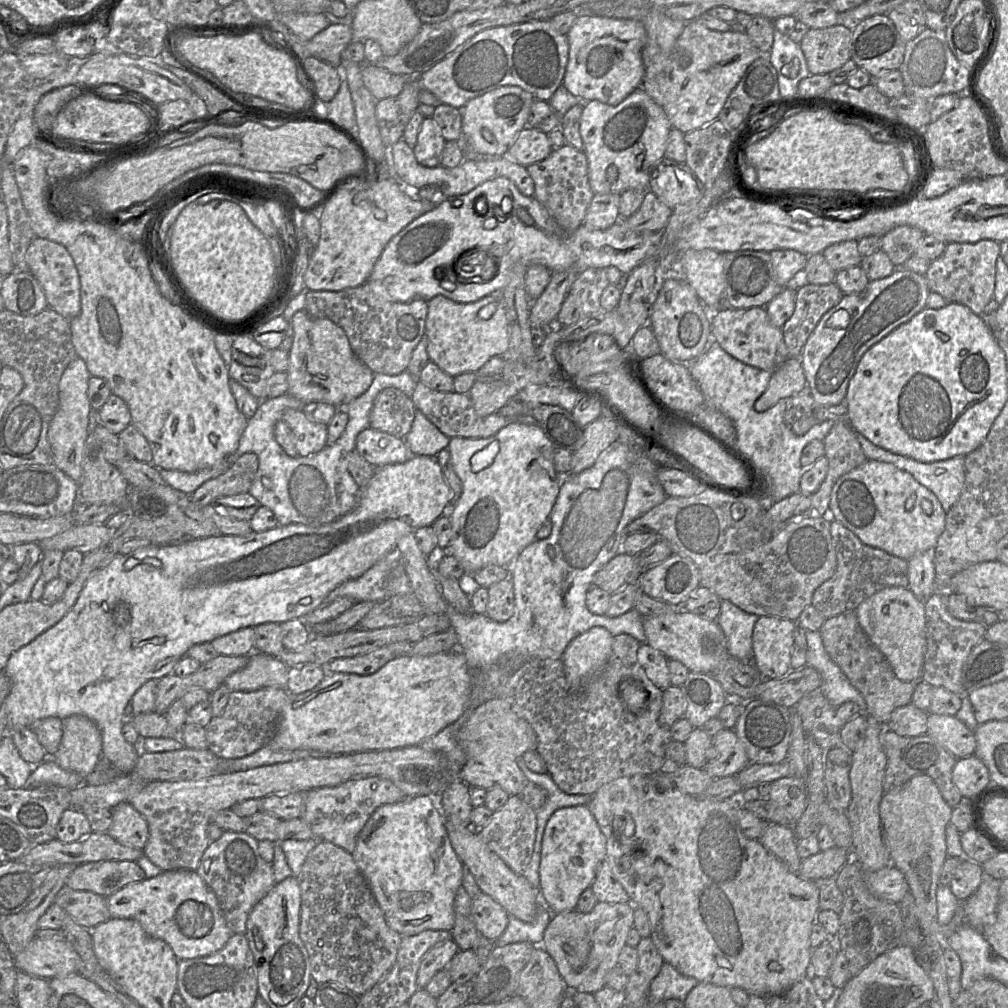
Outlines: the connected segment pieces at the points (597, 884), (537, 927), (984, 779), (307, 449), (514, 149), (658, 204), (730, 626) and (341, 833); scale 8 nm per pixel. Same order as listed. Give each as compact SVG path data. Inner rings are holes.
M606 858L599 864L590 888L597 902L630 903L627 892L615 878Z
M540 903L536 916L532 922L523 922L509 916L505 931L494 942L494 945L507 945L516 942L528 942L539 946L543 941L545 929L553 913L544 903Z
M976 755L958 758L952 780L964 799L975 800L991 783L990 773Z
M287 409L282 420L295 436L300 457L317 453L327 446L327 425L310 420L303 411Z
M526 126L517 135L507 152L507 156L516 163L527 167L546 159L553 149L553 136Z
M652 191L645 192L639 209L629 218L620 218L622 225L635 233L662 232L672 214L672 209Z
M721 600L717 623L727 639L729 655L752 661L752 636L759 616L743 611L729 600Z
M361 776L337 786L318 788L304 793L304 813L301 816L310 827L314 838L343 848L352 854L358 834L370 816L381 806L406 799L393 782L378 776Z

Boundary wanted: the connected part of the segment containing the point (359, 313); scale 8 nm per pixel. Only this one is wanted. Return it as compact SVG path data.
M368 283L341 291L312 291L306 295L304 310L314 318L327 318L346 333L350 346L358 359L375 374L397 375L406 371L413 350L423 338L428 314L428 301L415 298L409 302L393 302L377 296Z

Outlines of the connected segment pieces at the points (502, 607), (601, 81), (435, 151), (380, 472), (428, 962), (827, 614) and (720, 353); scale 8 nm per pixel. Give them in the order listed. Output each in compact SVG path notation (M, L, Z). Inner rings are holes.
M511 578L493 583L487 588L486 615L497 622L508 620L515 611L514 591Z
M578 15L567 33L567 38L569 55L562 85L579 100L598 100L610 106L617 106L628 95L641 87L645 75L642 50L647 42L647 33L640 21Z
M425 118L421 124L416 145L413 148L417 162L428 168L440 165L446 141L432 118Z
M413 455L404 463L388 464L376 467L370 481L359 488L357 503L347 514L336 520L319 526L304 524L289 524L262 531L250 532L245 536L217 535L205 538L193 538L168 545L149 545L122 555L117 553L104 567L95 571L84 585L76 603L68 613L55 625L45 630L34 640L13 652L3 670L11 681L11 690L1 705L10 717L10 732L19 727L30 727L34 722L47 718L58 717L65 719L71 715L86 716L96 724L102 735L102 753L121 775L128 775L134 770L139 758L139 745L128 743L122 734L125 723L125 709L138 689L149 680L159 680L164 676L174 674L178 662L195 644L212 642L214 639L246 627L268 623L284 623L292 619L303 618L326 599L328 594L340 584L356 579L363 575L377 561L388 553L396 550L398 541L418 528L432 525L436 519L452 507L452 490L446 482L442 469L435 457Z
M452 939L432 947L421 960L417 976L418 989L425 989L433 976L443 970L458 951Z
M838 520L831 522L830 533L837 568L834 575L815 590L811 602L826 619L856 610L863 601L885 587L909 588L908 562L905 559L864 544Z
M717 342L712 344L706 354L701 354L694 362L686 365L702 392L705 403L718 409L733 421L736 429L735 447L741 452L742 460L747 463L751 471L756 465L767 476L762 478L757 473L752 473L751 485L742 495L772 504L786 498L785 493L797 489L799 474L805 470L800 463L802 450L814 440L823 441L836 421L826 420L816 423L804 435L797 436L783 421L789 399L780 399L770 409L757 412L754 404L768 387L773 372L752 367L735 359Z

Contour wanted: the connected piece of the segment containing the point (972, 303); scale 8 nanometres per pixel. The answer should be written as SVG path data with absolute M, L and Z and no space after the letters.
M980 240L974 243L947 243L943 253L930 262L925 274L931 292L938 293L948 303L962 304L977 315L982 315L985 306L993 298L995 288L996 260L1000 254L999 242L994 240Z

